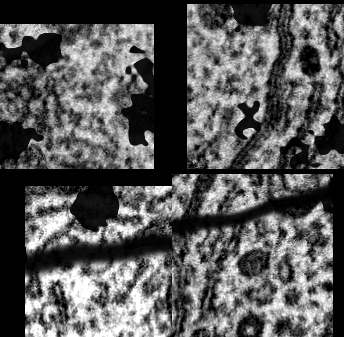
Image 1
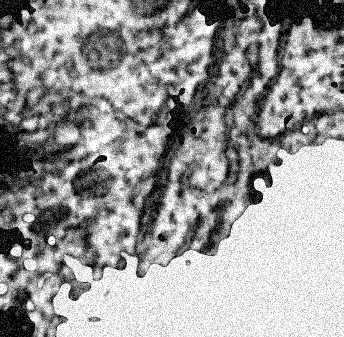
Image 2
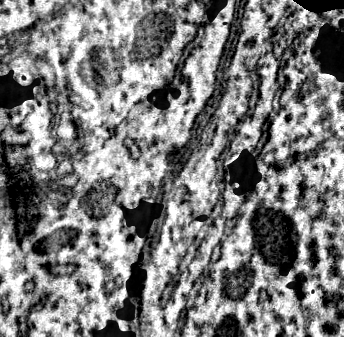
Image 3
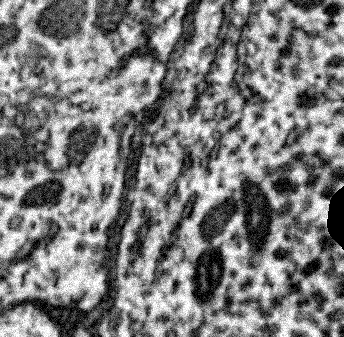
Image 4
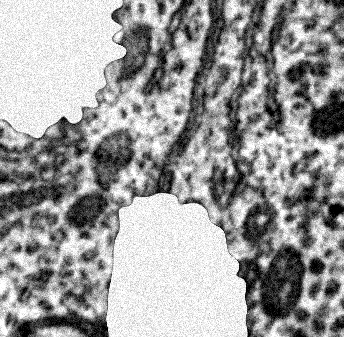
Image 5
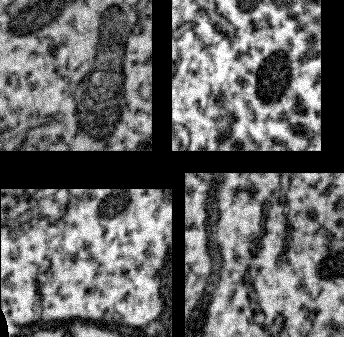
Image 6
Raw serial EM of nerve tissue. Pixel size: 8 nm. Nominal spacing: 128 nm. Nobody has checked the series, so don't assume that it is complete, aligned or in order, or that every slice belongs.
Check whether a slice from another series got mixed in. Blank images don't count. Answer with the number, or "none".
none

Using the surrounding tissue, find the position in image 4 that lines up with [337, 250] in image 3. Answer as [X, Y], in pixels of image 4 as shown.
[311, 196]

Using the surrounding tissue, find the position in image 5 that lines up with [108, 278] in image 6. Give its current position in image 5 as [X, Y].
[92, 275]

